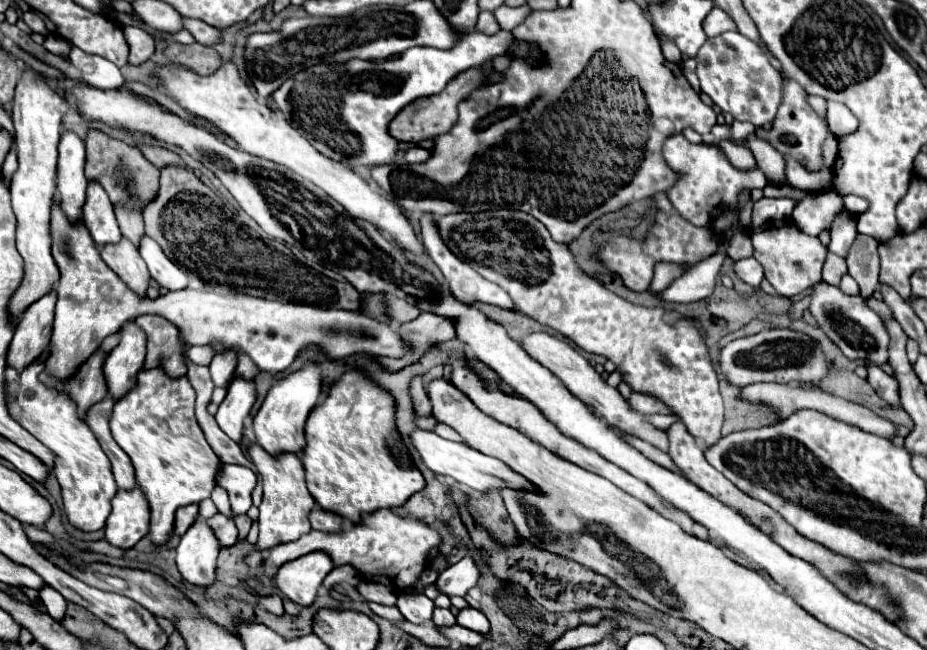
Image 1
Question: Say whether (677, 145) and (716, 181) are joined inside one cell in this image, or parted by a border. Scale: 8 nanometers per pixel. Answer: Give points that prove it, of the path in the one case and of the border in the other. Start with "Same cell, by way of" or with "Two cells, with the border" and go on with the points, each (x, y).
Same cell, by way of (698, 170)

